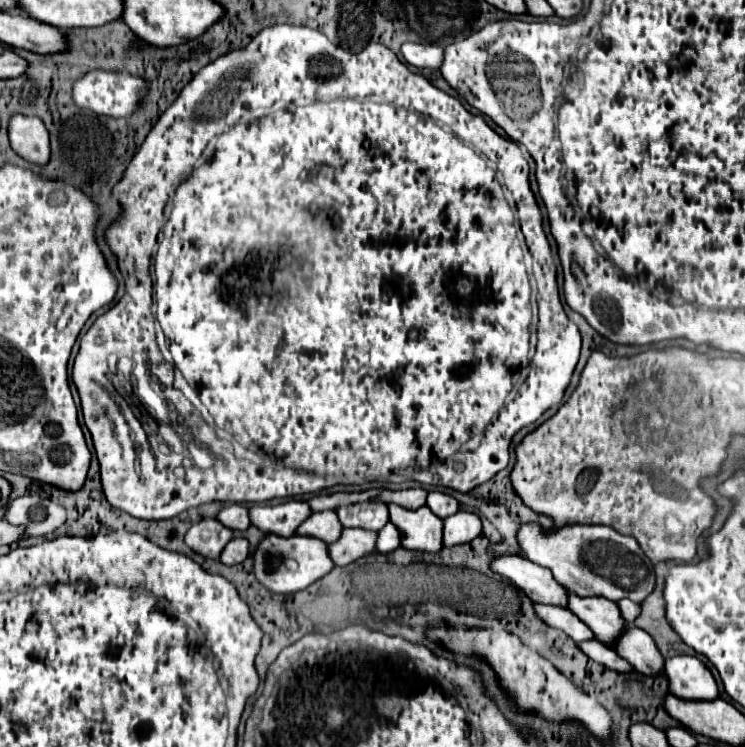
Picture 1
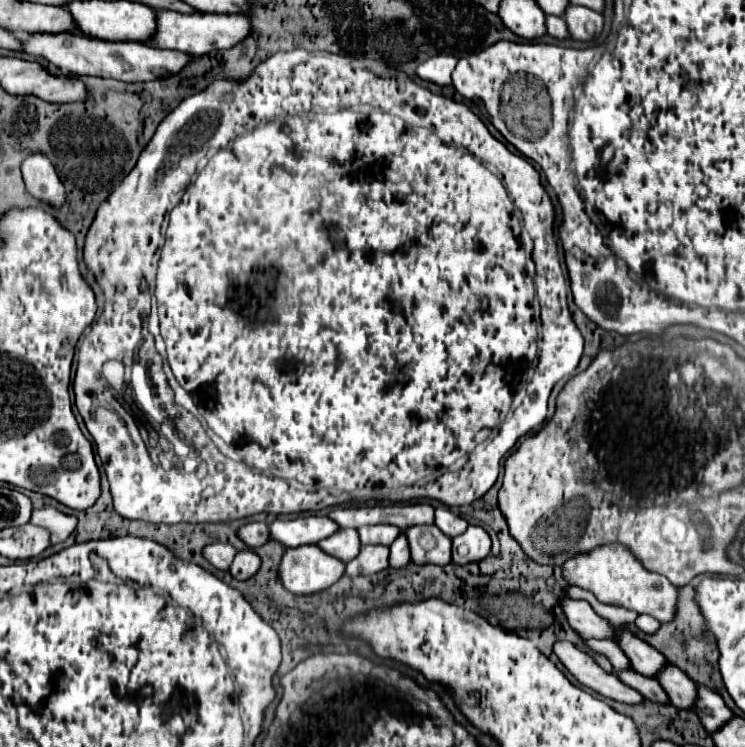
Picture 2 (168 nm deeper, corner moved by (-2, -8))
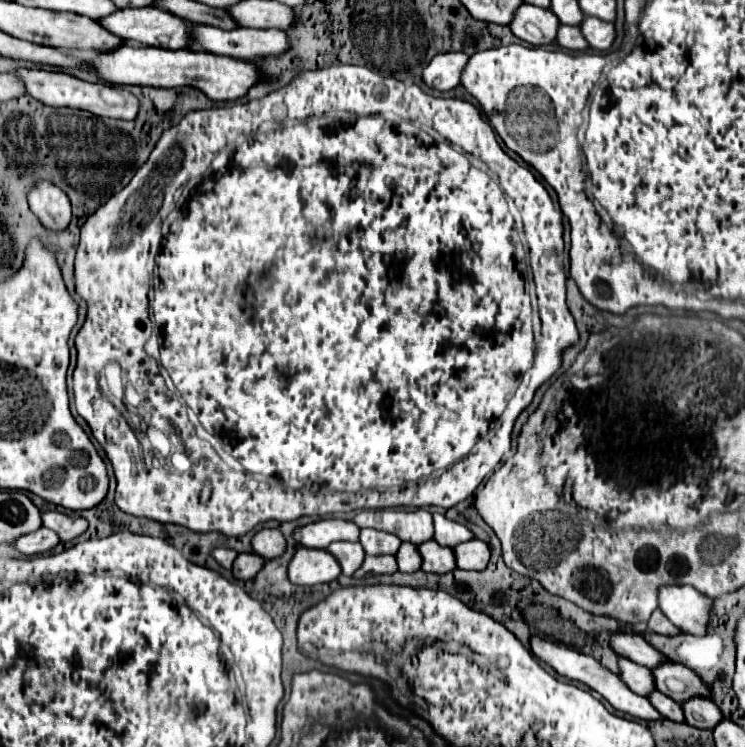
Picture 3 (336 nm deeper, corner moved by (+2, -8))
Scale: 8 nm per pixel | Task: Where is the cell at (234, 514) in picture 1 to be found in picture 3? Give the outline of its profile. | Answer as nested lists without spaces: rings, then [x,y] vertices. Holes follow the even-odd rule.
[[[263,528],[253,538],[253,550],[255,554],[263,556],[265,560],[279,558],[287,548],[287,540],[277,528]]]

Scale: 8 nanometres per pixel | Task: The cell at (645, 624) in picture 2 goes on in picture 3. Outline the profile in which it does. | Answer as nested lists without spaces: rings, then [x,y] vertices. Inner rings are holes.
[[[655,610],[651,614],[651,620],[649,620],[647,626],[649,626],[649,630],[653,630],[657,634],[665,634],[665,636],[677,636],[677,634],[681,634],[681,628],[677,628],[675,624],[671,624],[669,618],[663,616],[661,610]]]

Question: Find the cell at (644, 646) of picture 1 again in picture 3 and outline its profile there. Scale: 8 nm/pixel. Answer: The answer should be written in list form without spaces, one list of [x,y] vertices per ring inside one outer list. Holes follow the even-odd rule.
[[[691,698],[683,704],[687,724],[701,728],[701,730],[713,730],[717,720],[723,720],[721,710],[715,706],[715,702],[707,698]]]

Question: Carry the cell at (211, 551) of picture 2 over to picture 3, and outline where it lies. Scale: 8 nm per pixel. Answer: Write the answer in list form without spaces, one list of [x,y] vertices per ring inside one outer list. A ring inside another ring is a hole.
[[[215,548],[213,550],[213,558],[223,566],[223,568],[231,568],[233,560],[237,558],[237,552],[233,552],[231,548]]]

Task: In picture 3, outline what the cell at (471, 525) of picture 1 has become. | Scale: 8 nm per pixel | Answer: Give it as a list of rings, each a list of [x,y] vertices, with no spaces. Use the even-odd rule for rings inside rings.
[[[469,540],[459,544],[457,548],[453,548],[455,558],[457,558],[457,568],[461,570],[485,570],[489,564],[489,544],[483,540]]]

